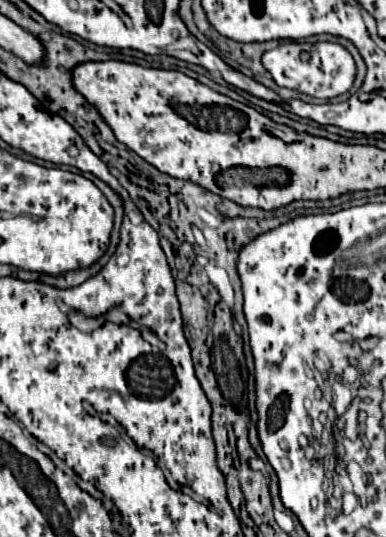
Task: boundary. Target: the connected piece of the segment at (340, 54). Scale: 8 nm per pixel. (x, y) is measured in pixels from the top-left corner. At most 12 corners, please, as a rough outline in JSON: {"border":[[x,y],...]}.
{"border":[[283,43],[263,53],[279,87],[333,99],[355,61],[339,43]]}

